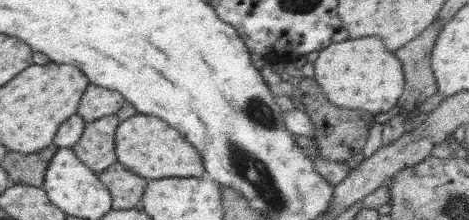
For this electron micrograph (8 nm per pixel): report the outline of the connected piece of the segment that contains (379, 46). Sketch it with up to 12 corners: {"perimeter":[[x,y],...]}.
{"perimeter":[[377,37],[322,49],[315,72],[335,105],[394,113],[406,82]]}

